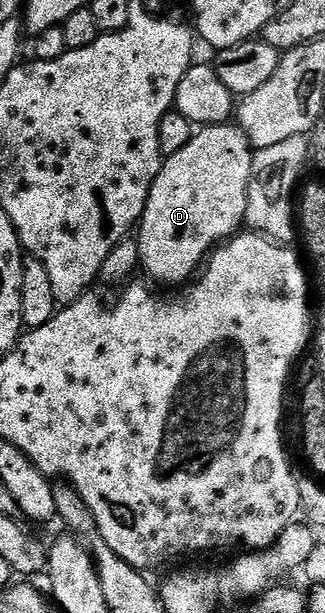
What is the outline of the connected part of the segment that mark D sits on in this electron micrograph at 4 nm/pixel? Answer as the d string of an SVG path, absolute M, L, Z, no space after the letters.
M221 125L199 128L186 149L178 149L178 153L161 162L160 172L150 189L144 215L138 224L140 266L153 284L165 283L168 289L187 284L201 270L208 256L245 226L253 154L253 148L248 146L248 139L239 127Z

